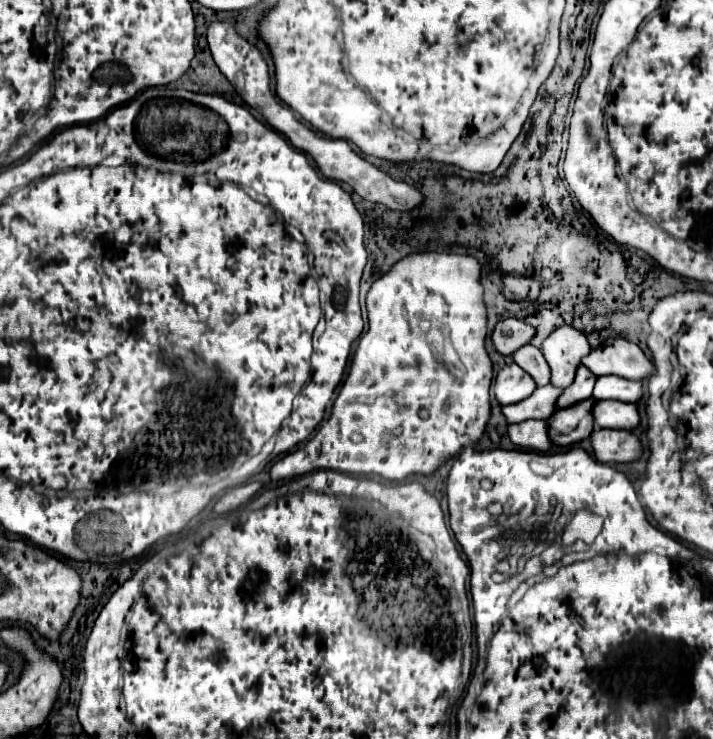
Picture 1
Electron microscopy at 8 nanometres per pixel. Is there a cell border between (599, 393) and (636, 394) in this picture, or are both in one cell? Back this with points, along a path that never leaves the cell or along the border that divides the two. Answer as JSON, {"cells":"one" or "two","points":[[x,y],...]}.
{"cells":"one","points":[[618,391]]}

